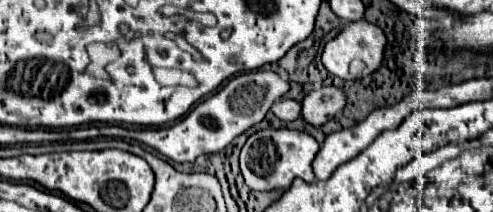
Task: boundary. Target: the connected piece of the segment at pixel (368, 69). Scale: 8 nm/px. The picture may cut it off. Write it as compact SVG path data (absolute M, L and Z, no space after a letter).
M357 21L349 23L335 39L325 45L321 61L331 75L355 79L349 65L351 61L359 59L365 63L365 69L359 77L367 77L381 67L385 45L385 33L377 25L371 25L369 21Z

